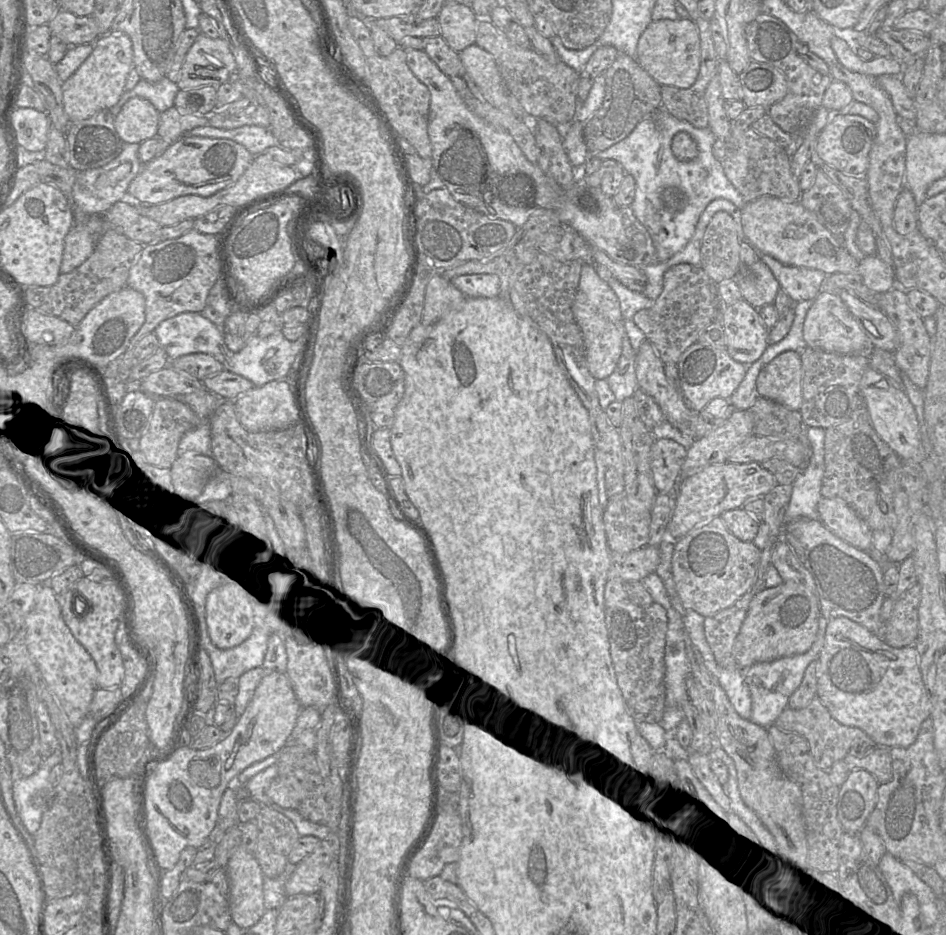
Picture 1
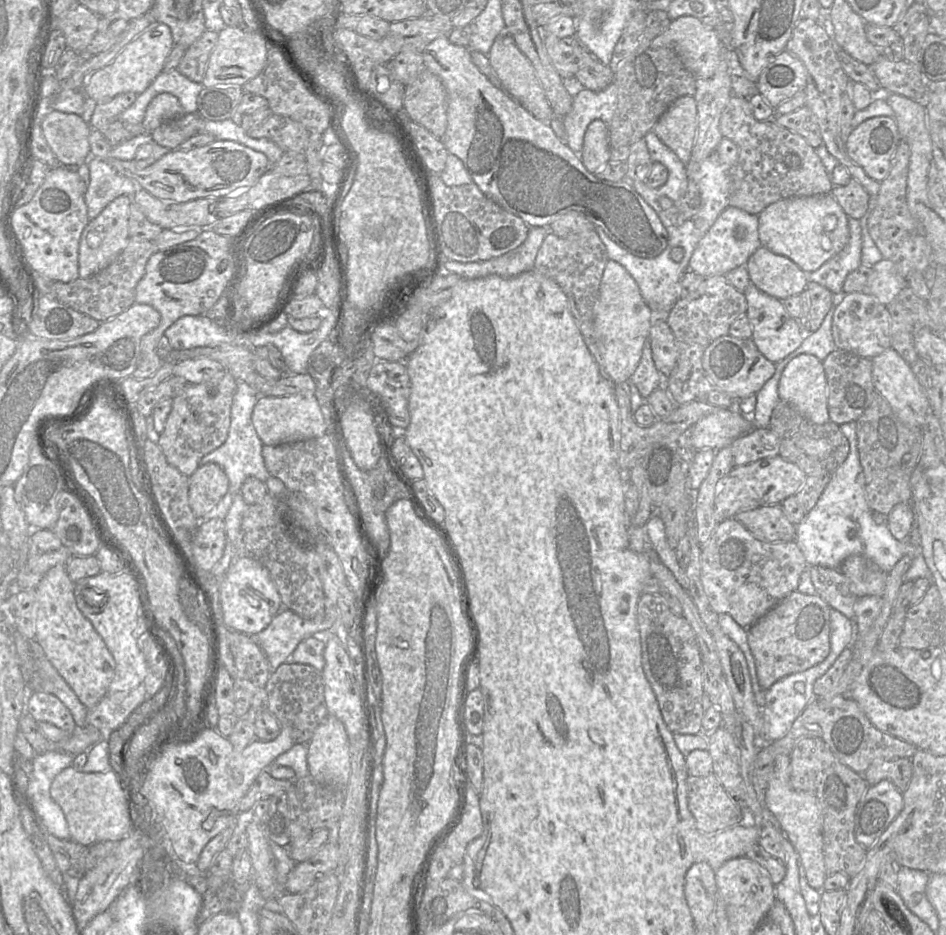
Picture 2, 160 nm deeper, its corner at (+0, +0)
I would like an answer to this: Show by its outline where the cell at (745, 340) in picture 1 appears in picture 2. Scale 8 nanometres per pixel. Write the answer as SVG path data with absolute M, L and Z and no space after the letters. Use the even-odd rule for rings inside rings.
M753 284L744 293L747 301L745 316L753 330L751 339L769 361L777 363L783 360L812 333L804 328L800 319L793 319L788 315L782 300L762 292Z

